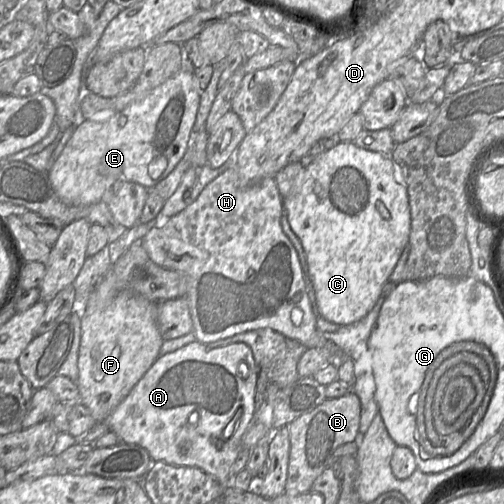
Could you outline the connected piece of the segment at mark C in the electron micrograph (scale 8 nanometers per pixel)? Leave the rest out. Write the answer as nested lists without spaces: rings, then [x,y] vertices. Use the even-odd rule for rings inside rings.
[[[339,142],[305,166],[300,192],[283,198],[283,208],[306,255],[316,314],[340,326],[364,318],[409,242],[407,188],[396,181],[391,156]]]

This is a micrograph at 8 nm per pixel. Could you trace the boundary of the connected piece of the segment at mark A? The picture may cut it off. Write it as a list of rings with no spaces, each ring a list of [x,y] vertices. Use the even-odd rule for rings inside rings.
[[[196,340],[159,356],[102,423],[115,432],[122,442],[146,449],[153,461],[199,468],[217,480],[224,487],[225,493],[227,490],[235,490],[232,489],[232,464],[241,450],[241,439],[255,413],[255,391],[259,370],[251,348],[245,343],[210,348]],[[242,362],[246,363],[250,370],[247,378],[242,378],[238,374],[238,366]],[[232,421],[236,421],[234,431],[228,439],[223,440],[223,431]]]

